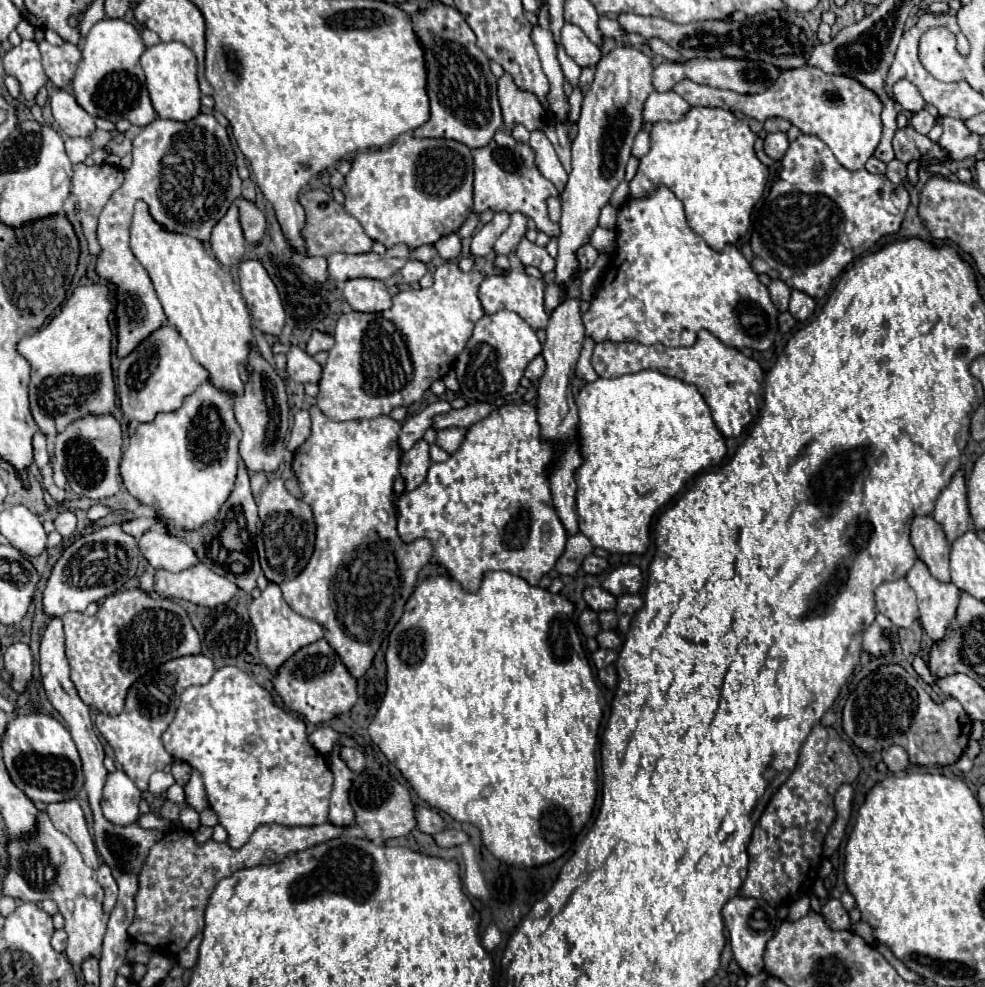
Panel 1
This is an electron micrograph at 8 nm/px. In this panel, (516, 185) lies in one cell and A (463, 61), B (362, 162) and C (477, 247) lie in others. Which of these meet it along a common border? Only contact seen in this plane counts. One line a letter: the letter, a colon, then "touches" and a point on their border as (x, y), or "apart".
A: touches (489, 141)
B: touches (472, 180)
C: touches (503, 211)

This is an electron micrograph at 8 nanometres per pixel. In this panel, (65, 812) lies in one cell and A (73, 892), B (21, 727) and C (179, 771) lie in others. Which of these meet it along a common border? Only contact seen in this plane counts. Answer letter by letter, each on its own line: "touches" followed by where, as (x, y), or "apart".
A: touches (69, 838)
B: touches (59, 801)
C: apart

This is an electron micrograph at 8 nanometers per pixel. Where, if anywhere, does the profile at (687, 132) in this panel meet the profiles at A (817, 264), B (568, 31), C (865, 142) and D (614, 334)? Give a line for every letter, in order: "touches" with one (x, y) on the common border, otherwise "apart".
A: touches (751, 219)
B: apart
C: touches (713, 107)
D: touches (685, 216)

